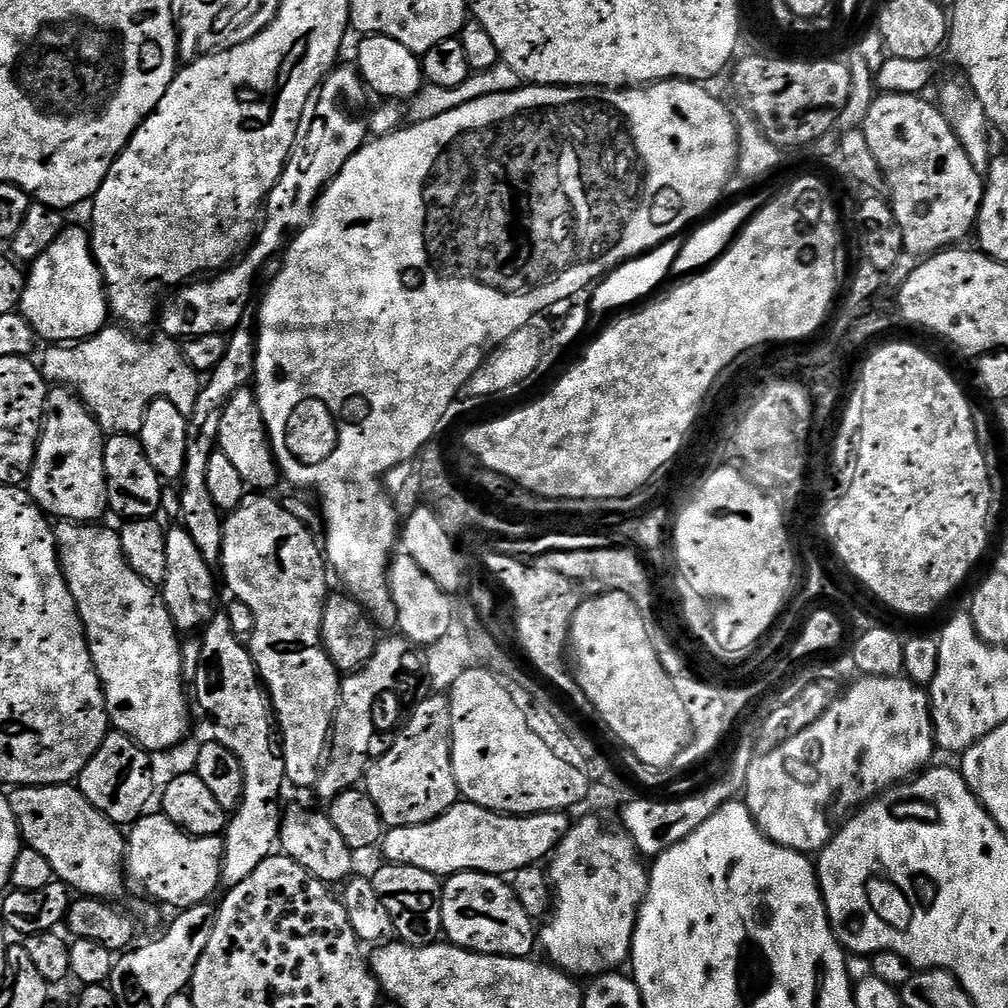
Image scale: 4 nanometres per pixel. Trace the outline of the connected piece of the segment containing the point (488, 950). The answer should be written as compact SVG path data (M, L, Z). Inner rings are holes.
M459 872L443 881L442 922L443 935L451 943L470 952L484 952L488 956L533 955L533 917L520 905L507 879L491 876L489 872Z

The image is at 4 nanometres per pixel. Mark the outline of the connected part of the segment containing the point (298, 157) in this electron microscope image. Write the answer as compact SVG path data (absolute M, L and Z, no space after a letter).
M337 66L329 72L327 78L317 88L315 96L308 101L308 109L304 111L304 119L300 121L300 129L296 135L292 152L288 155L286 166L263 205L262 220L264 216L264 225L261 228L259 225L248 251L231 266L215 273L211 278L203 279L206 281L202 284L196 284L200 282L185 283L177 291L181 292L165 308L163 305L158 322L164 326L163 335L165 337L191 338L206 334L231 334L240 324L245 323L247 316L244 315L248 312L248 303L252 300L252 291L256 288L256 279L259 278L264 263L276 251L277 255L285 247L286 241L295 236L307 224L308 219L312 217L312 209L316 207L316 201L320 198L320 193L340 173L342 166L346 166L348 159L369 139L368 116L366 115L370 108L368 99L370 99L369 93L355 67Z

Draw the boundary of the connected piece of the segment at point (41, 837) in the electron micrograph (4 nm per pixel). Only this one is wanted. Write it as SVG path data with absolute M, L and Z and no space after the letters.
M46 784L38 788L11 789L8 801L14 810L14 818L20 823L23 843L38 850L46 862L50 862L55 879L67 884L73 893L83 894L88 898L99 898L109 902L115 901L116 895L124 888L126 869L124 853L126 836L112 821L107 820L100 811L80 793L79 787L72 784Z

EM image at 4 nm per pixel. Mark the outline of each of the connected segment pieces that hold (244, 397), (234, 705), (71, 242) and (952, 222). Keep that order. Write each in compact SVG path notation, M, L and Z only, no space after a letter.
M251 387L240 388L224 407L218 438L218 451L230 458L230 463L238 469L238 474L242 474L249 489L272 490L268 488L274 487L276 480L281 479L280 469L276 467L276 456L272 452L272 441L268 439L268 431L262 418L262 410Z
M213 615L203 629L201 644L194 690L196 704L204 711L204 732L208 735L205 737L211 743L226 746L226 750L238 758L244 775L244 793L223 833L224 861L220 878L225 885L231 886L246 882L246 878L250 878L250 874L254 874L277 847L282 807L276 799L280 796L280 787L286 784L284 758L274 743L274 720L256 663L245 641L234 634L228 615Z
M65 227L64 233L42 254L37 260L31 261L26 272L24 293L20 299L18 312L27 320L29 326L37 337L42 341L52 340L53 345L64 346L69 342L89 340L102 331L110 320L108 306L108 294L104 286L104 275L96 264L92 253L92 241L89 233L80 228Z
M897 92L877 95L870 106L870 114L866 114L862 127L866 134L866 142L870 142L870 150L873 152L874 158L878 158L878 166L884 175L886 196L894 210L894 218L902 230L902 242L904 243L905 253L911 254L913 252L916 258L927 258L929 256L935 256L937 252L942 252L959 245L961 242L964 242L967 236L970 236L970 233L976 227L976 219L984 201L985 177L972 165L970 158L966 158L966 150L962 150L962 142L958 142L958 138L954 134L950 122L945 118L939 107L935 103L927 104L926 101L920 99L924 98L916 94L903 96Z

